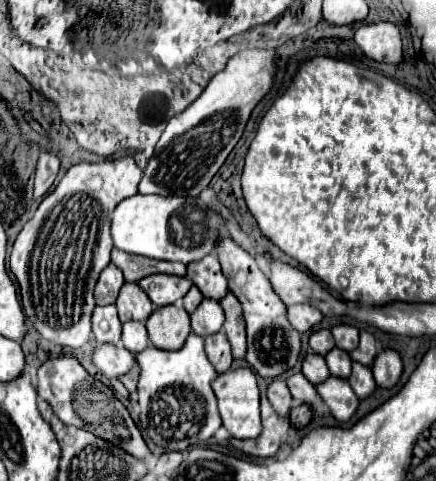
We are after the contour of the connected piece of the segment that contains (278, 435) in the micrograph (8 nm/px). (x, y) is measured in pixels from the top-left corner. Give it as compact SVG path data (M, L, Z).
M261 393L261 419L263 419L263 433L257 439L247 439L247 441L231 439L231 443L245 455L273 457L277 453L277 449L281 447L281 443L285 441L289 423L285 419L277 417L277 413L273 411L265 393Z

